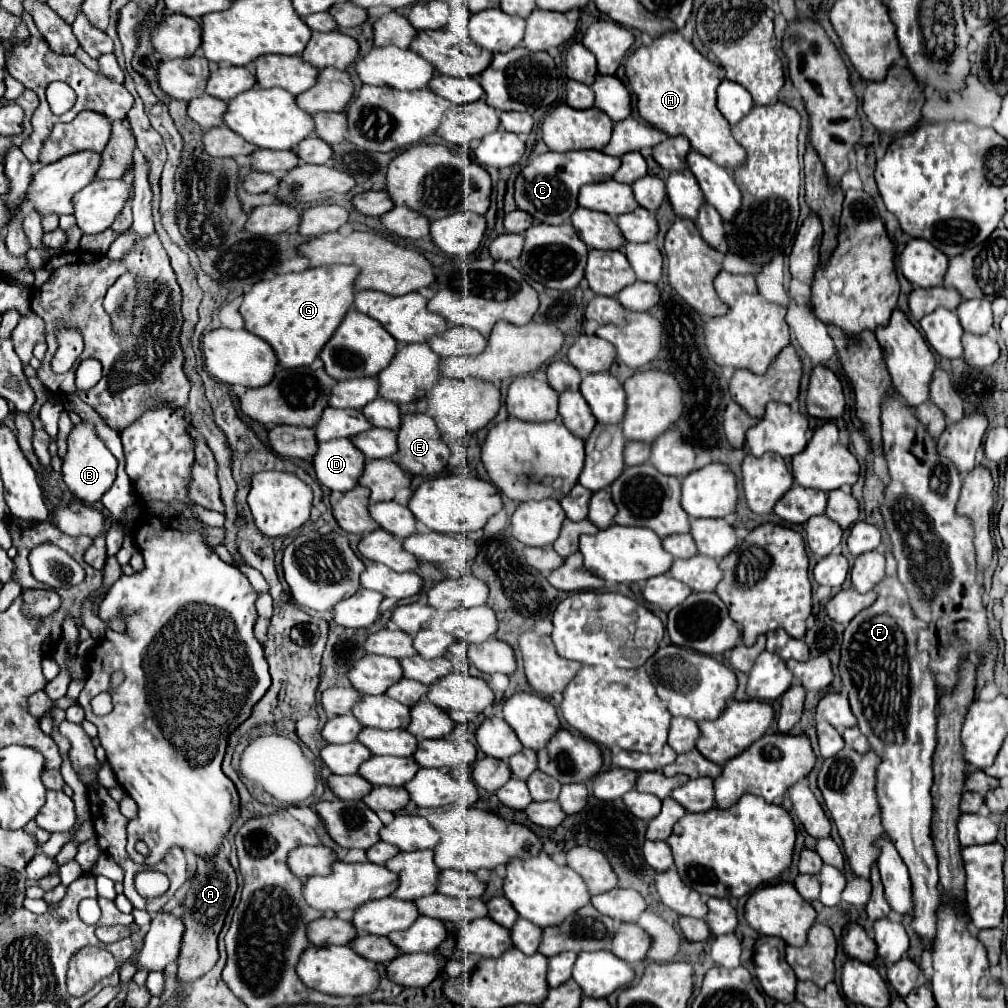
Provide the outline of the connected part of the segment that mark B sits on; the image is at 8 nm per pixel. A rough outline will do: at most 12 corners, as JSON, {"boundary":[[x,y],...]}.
{"boundary":[[88,421],[74,425],[62,479],[80,501],[112,487],[118,461]]}

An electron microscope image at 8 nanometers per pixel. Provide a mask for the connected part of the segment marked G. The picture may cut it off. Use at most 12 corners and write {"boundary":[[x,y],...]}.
{"boundary":[[358,269],[260,281],[244,329],[284,369],[310,365],[354,301]]}

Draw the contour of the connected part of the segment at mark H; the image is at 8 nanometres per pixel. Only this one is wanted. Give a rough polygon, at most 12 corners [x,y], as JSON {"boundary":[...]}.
{"boundary":[[682,31],[624,63],[644,121],[744,163],[716,107],[722,67]]}

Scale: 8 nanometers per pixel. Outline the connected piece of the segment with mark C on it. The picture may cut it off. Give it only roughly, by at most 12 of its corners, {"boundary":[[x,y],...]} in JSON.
{"boundary":[[602,151],[542,153],[514,181],[516,207],[562,225],[586,183],[620,159]]}

